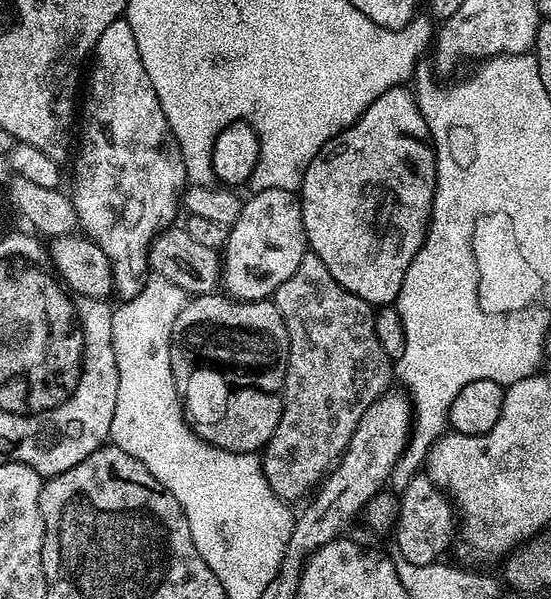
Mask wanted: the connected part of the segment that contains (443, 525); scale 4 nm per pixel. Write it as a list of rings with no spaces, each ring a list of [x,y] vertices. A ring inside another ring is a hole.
[[[415,473],[408,479],[411,480],[403,496],[397,499],[397,514],[393,524],[395,543],[399,546],[397,555],[413,565],[429,565],[436,562],[442,556],[439,554],[450,545],[451,539],[453,543],[456,538],[457,515],[452,500],[426,474]]]

